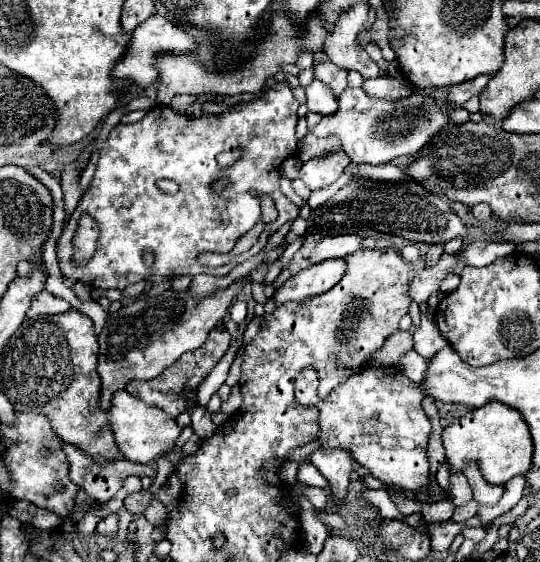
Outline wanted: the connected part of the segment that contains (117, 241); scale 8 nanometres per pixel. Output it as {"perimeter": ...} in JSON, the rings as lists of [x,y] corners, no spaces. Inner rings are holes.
{"perimeter":[[[278,82],[269,91],[265,91],[263,97],[241,103],[229,113],[207,113],[201,115],[199,119],[189,119],[185,115],[175,113],[171,107],[155,107],[151,109],[141,121],[123,125],[119,123],[117,127],[111,129],[109,139],[99,151],[99,163],[93,175],[89,188],[86,190],[83,199],[79,201],[79,207],[75,209],[71,221],[65,225],[65,231],[59,239],[59,265],[61,273],[69,277],[71,281],[81,281],[85,283],[85,269],[89,269],[89,283],[91,287],[99,289],[119,289],[123,291],[127,285],[139,283],[151,275],[163,275],[163,277],[181,277],[181,275],[213,275],[213,277],[225,277],[229,271],[257,255],[265,245],[267,239],[287,221],[293,221],[299,217],[299,207],[291,203],[281,191],[279,191],[279,179],[281,179],[281,163],[297,153],[297,137],[295,137],[295,127],[299,121],[297,115],[297,99],[291,93],[288,83]],[[241,147],[241,157],[231,163],[229,167],[221,167],[215,157],[221,151],[233,151]],[[227,177],[231,185],[223,191],[213,191],[211,185],[217,179]],[[157,179],[173,179],[179,185],[179,191],[175,195],[167,195],[159,191]],[[259,195],[271,195],[275,199],[275,207],[279,211],[279,217],[275,223],[269,223],[263,227],[263,233],[259,235],[259,241],[243,255],[235,257],[231,263],[209,269],[199,265],[197,255],[201,251],[215,251],[215,253],[229,253],[235,243],[251,231],[253,225],[259,223],[261,219],[261,199]],[[81,215],[91,215],[93,221],[99,225],[99,239],[97,239],[97,249],[95,255],[85,263],[85,265],[73,265],[73,235],[77,231],[77,221]],[[143,249],[153,249],[155,251],[155,263],[153,267],[147,267],[143,263]]]}

